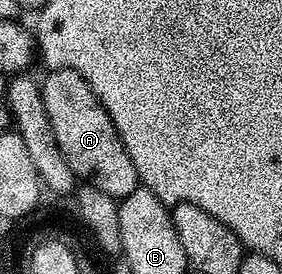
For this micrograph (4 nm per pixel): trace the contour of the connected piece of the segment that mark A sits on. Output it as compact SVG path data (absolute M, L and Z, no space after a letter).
M53 69L47 75L49 77L46 79L43 78L40 87L42 91L42 103L46 103L46 116L50 118L50 127L54 127L54 139L58 139L58 147L62 151L62 155L66 155L66 163L70 163L70 167L76 172L76 176L81 182L98 187L98 191L106 191L106 195L117 199L122 199L126 195L130 195L130 191L134 191L140 185L140 177L134 171L134 163L130 163L130 155L126 155L126 147L122 143L122 139L118 135L118 131L114 127L110 115L106 111L106 107L102 107L98 95L94 95L90 83L86 83L86 79L82 79L82 75L78 75L78 71L74 71L73 69Z

